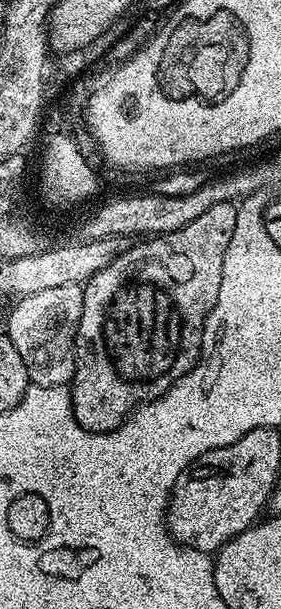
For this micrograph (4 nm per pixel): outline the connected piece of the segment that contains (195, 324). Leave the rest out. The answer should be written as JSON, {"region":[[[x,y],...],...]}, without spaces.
{"region":[[[228,200],[217,202],[217,206],[209,206],[209,210],[201,214],[201,218],[193,218],[189,226],[181,226],[181,230],[161,232],[157,236],[143,238],[132,243],[109,267],[87,281],[83,288],[83,313],[79,323],[79,332],[75,335],[75,375],[71,377],[69,385],[71,405],[75,408],[75,419],[82,428],[88,428],[90,432],[111,432],[128,419],[140,404],[163,396],[180,378],[194,370],[203,349],[203,327],[217,302],[217,294],[221,294],[225,254],[229,250],[229,238],[233,238],[233,226],[237,226],[238,213],[239,209],[234,203]]]}

